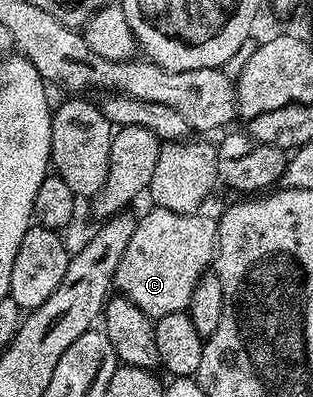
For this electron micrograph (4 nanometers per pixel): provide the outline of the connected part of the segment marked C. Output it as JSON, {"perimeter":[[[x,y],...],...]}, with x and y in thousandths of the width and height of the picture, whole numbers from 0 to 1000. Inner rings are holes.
{"perimeter":[[[495,519],[431,562],[425,605],[412,605],[412,625],[399,625],[387,665],[374,665],[364,728],[390,748],[425,756],[479,801],[588,786],[617,725],[629,725],[639,700],[684,662],[696,607],[690,552],[661,534],[569,539]]]}

